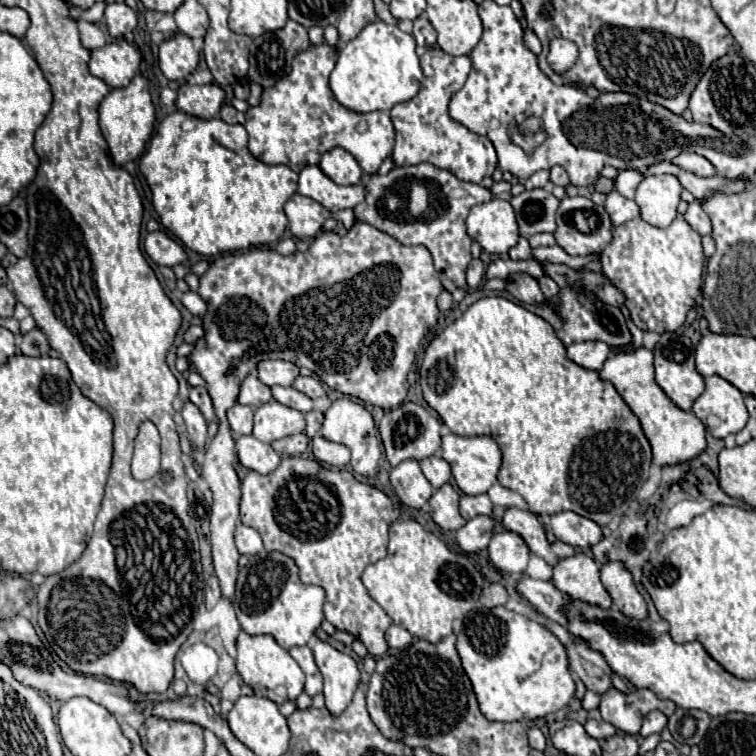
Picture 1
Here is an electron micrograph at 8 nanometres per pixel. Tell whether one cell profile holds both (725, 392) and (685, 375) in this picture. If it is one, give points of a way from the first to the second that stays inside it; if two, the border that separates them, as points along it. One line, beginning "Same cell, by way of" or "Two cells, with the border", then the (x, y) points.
Two cells, with the border (691, 412), (691, 409), (693, 408), (695, 401), (699, 398), (699, 395), (701, 395), (701, 393), (703, 393), (703, 391), (705, 390), (704, 378)

